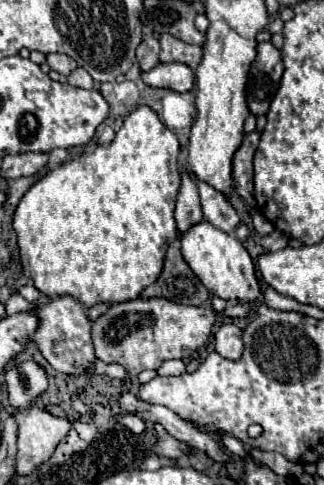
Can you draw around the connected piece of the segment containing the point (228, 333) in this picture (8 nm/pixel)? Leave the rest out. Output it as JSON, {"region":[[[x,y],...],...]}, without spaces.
{"region":[[[223,323],[215,333],[215,351],[229,361],[239,361],[243,349],[245,347],[243,347],[241,329],[235,327],[233,323]]]}

